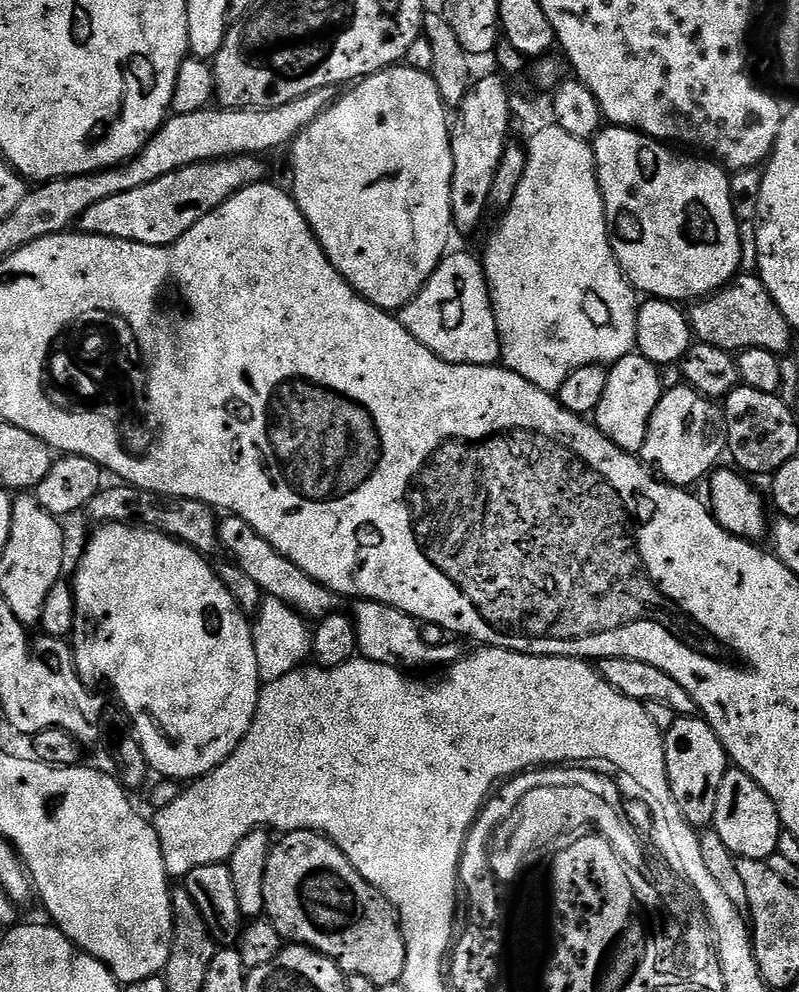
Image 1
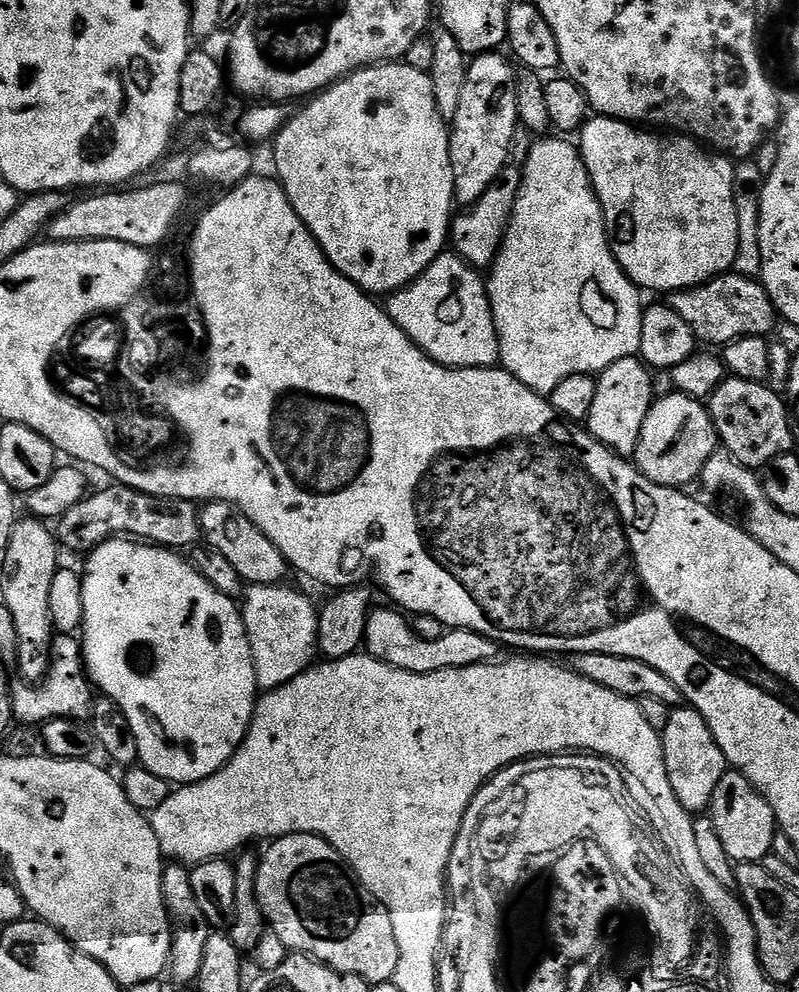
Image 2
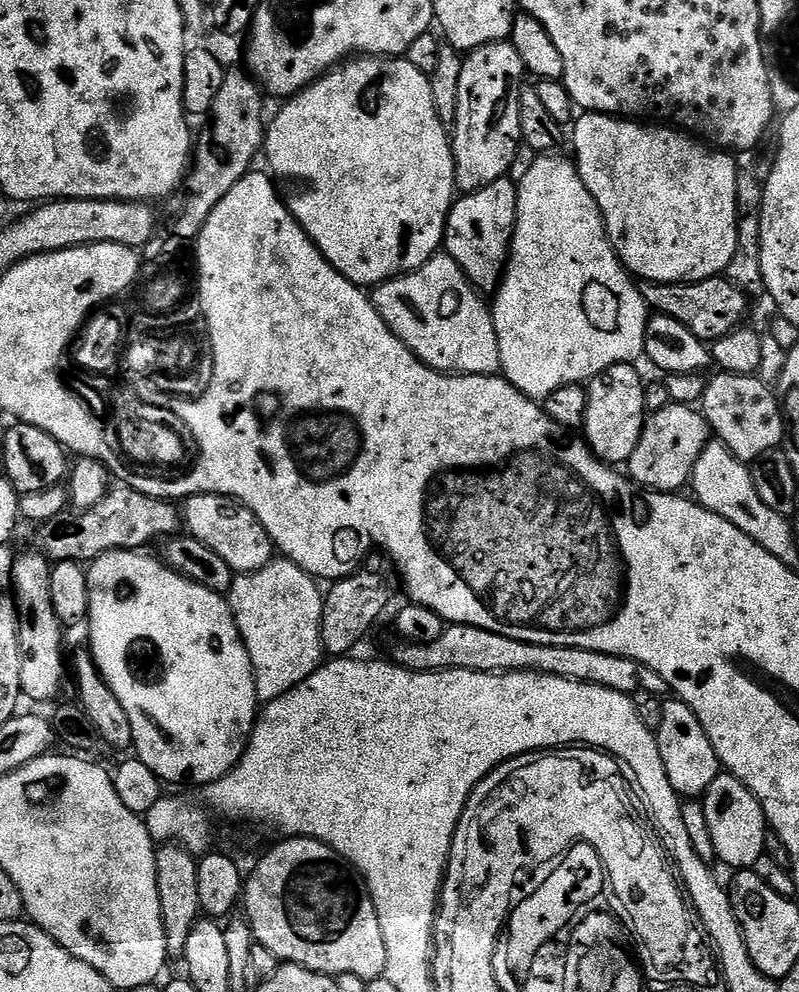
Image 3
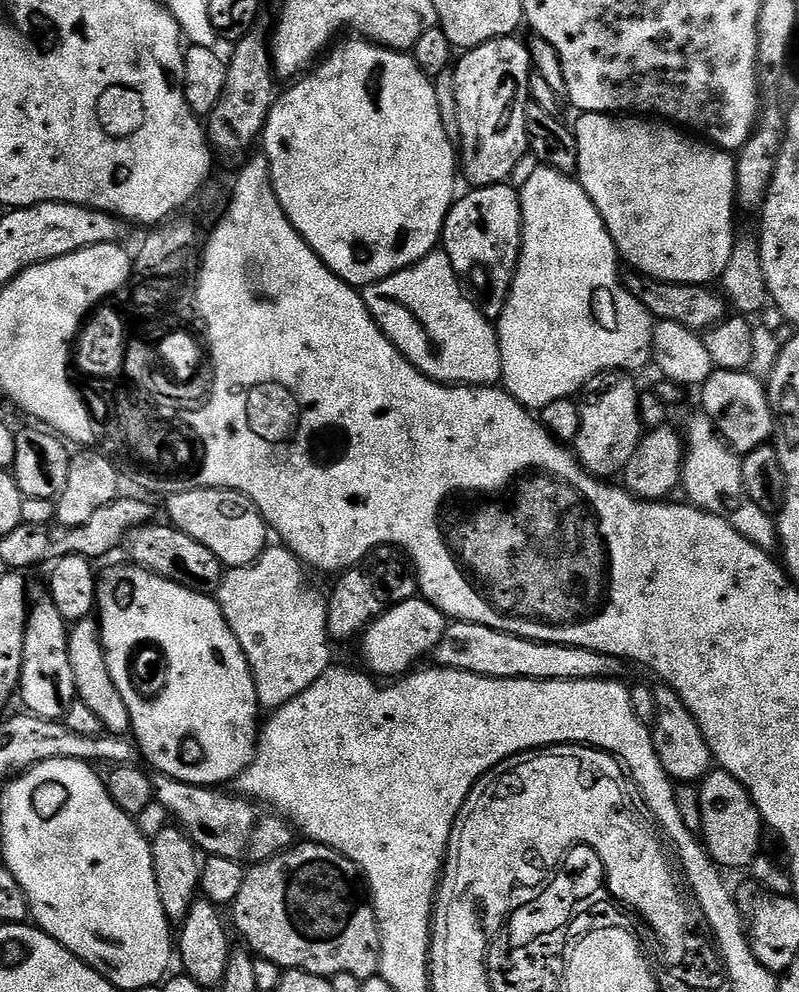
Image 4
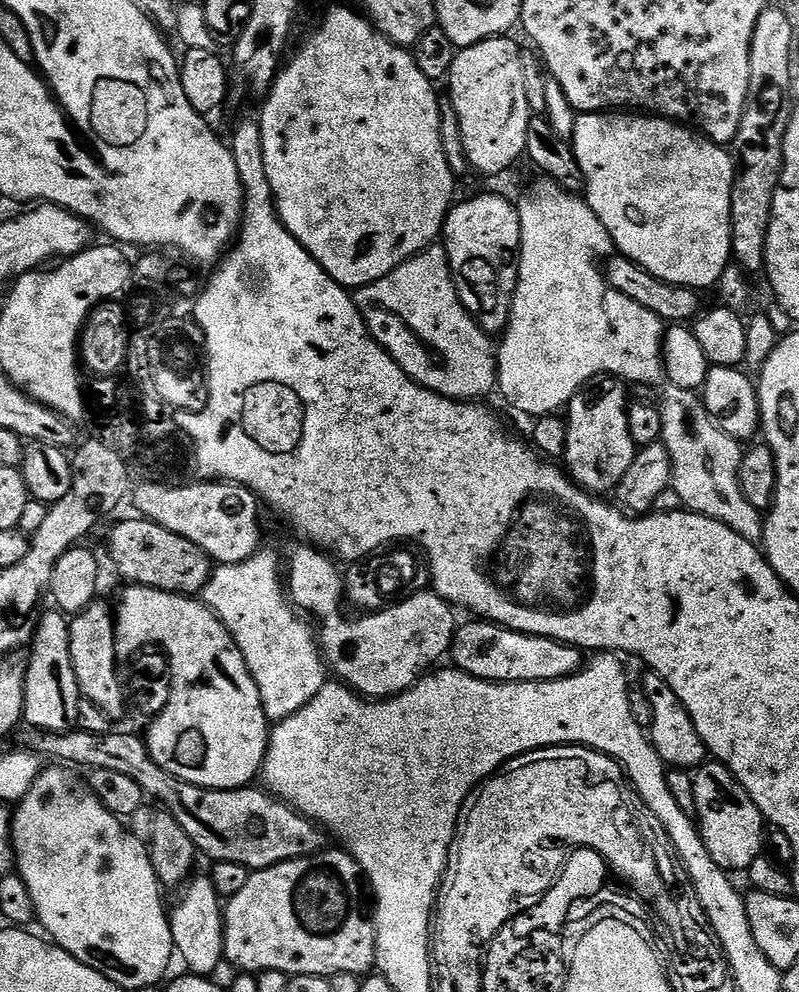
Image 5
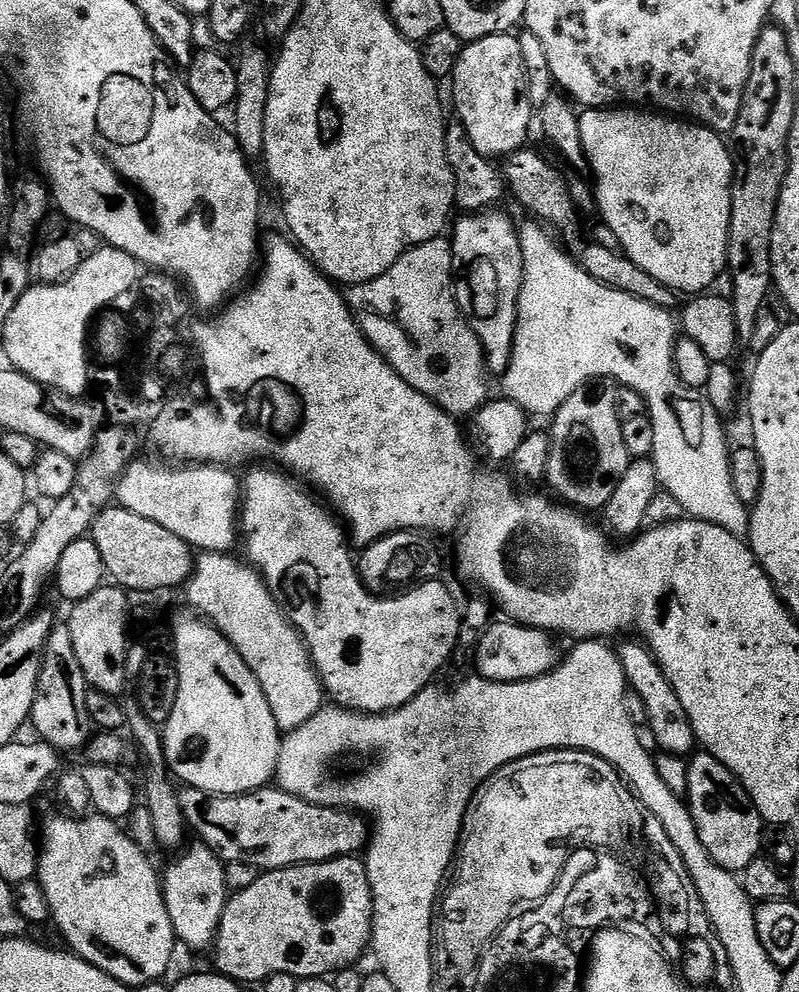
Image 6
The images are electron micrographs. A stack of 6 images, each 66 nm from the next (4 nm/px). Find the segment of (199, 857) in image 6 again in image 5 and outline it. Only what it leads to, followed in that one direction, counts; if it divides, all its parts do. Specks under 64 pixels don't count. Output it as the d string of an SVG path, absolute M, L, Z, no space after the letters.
M210 878L193 879L183 889L184 897L170 912L172 922L172 943L175 951L184 959L184 964L193 976L213 975L219 964L225 963L224 958L224 908L222 897L216 892L216 883Z

